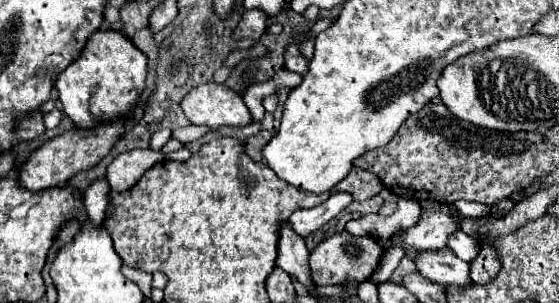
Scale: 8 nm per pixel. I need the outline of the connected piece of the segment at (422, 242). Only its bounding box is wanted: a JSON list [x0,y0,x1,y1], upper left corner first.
[402,202,458,252]

